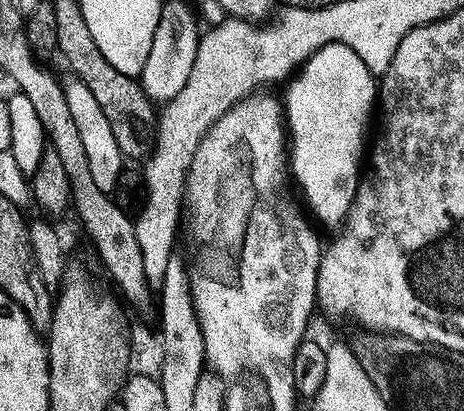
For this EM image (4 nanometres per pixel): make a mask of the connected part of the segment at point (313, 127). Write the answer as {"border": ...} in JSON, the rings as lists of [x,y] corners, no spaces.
{"border":[[[332,42],[327,44],[323,48],[319,48],[316,52],[306,61],[303,65],[292,75],[291,81],[288,83],[289,87],[285,90],[285,98],[283,97],[283,117],[287,127],[287,170],[293,178],[297,181],[297,186],[301,189],[300,197],[303,199],[305,197],[304,205],[307,207],[309,205],[308,213],[318,218],[325,226],[334,226],[334,228],[340,227],[345,221],[347,212],[351,208],[353,203],[353,198],[357,195],[357,183],[363,173],[363,155],[367,150],[367,134],[365,138],[365,125],[370,125],[371,115],[374,113],[375,106],[374,103],[378,101],[379,98],[379,82],[374,74],[369,71],[367,64],[363,64],[363,60],[359,60],[359,56],[355,56],[355,52],[351,48],[347,48],[347,44],[342,42]]]}

